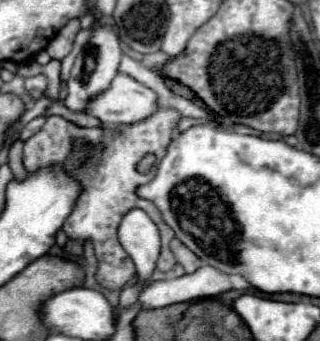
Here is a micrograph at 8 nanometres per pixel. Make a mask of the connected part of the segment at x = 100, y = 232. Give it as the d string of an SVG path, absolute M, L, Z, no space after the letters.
M159 108L153 116L147 116L141 122L125 126L101 126L101 128L81 128L61 116L51 116L35 136L25 140L23 166L29 174L41 168L59 166L65 170L67 176L77 180L77 184L81 186L77 202L67 220L63 222L63 232L67 234L69 240L79 240L79 242L91 240L95 258L99 262L97 282L107 290L121 290L121 286L125 286L135 276L135 266L129 254L121 250L117 242L117 226L131 208L145 210L161 232L161 256L157 262L157 270L171 272L173 266L177 264L175 256L169 250L169 242L175 236L173 230L163 222L161 212L155 208L153 202L141 200L137 196L137 186L147 184L155 176L155 166L147 174L141 174L137 170L137 164L147 154L153 154L157 162L163 158L171 142L173 130L177 128L177 122L179 122L179 112L175 108Z

